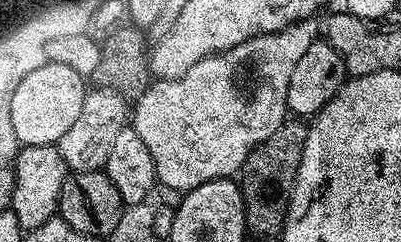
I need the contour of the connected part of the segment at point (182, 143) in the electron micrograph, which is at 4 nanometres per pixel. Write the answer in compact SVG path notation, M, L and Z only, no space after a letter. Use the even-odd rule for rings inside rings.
M313 17L300 19L297 23L287 25L273 33L256 35L239 45L228 47L225 51L218 51L215 55L208 55L195 61L195 65L191 65L191 69L187 69L187 73L183 73L179 77L157 79L146 86L145 91L132 104L131 125L140 140L143 141L143 145L147 145L147 153L151 153L151 161L155 161L157 183L161 187L170 187L173 191L184 193L212 179L228 179L240 172L241 166L245 164L251 153L251 149L255 149L263 141L267 141L267 137L271 137L271 133L275 133L275 129L279 129L287 118L287 85L291 85L291 73L295 73L295 65L299 65L303 53L307 53L307 49L311 49L311 45L318 42L319 23L318 20L317 23L315 20L317 19Z

